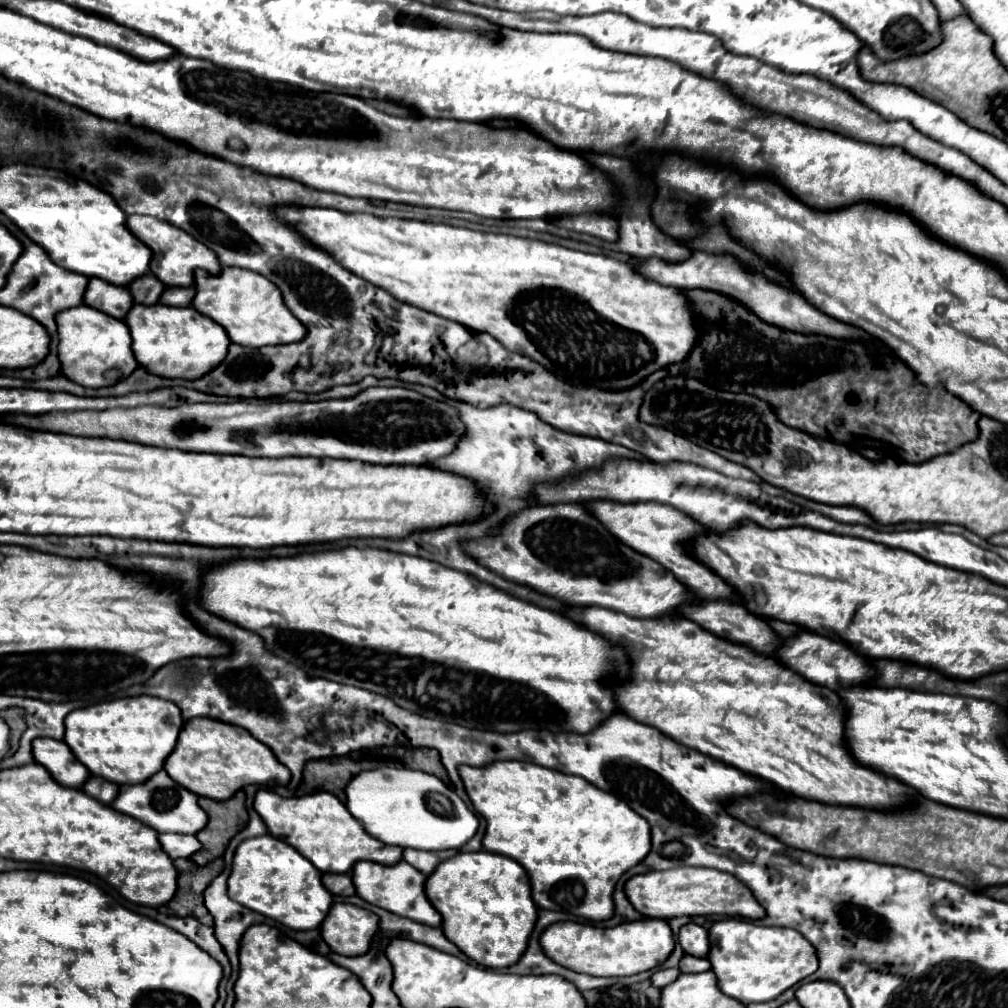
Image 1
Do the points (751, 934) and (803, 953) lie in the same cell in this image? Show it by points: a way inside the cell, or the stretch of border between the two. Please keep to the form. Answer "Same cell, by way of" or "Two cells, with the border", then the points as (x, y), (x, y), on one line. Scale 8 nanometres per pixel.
Same cell, by way of (781, 941), (804, 948)

